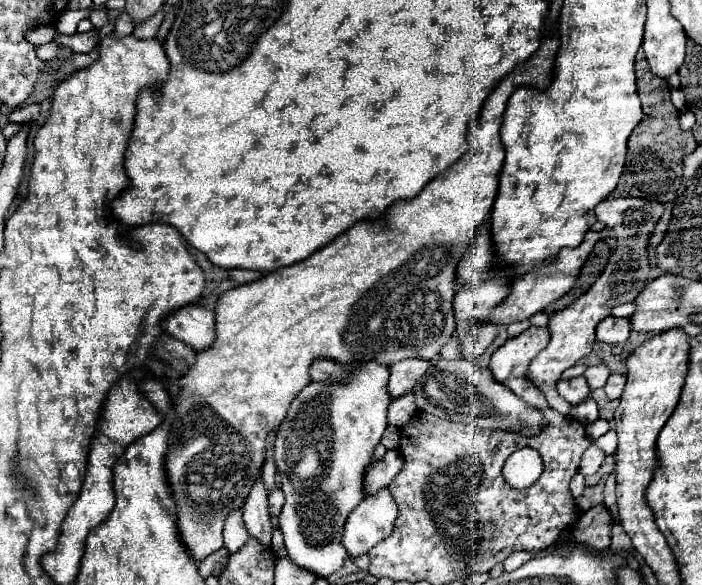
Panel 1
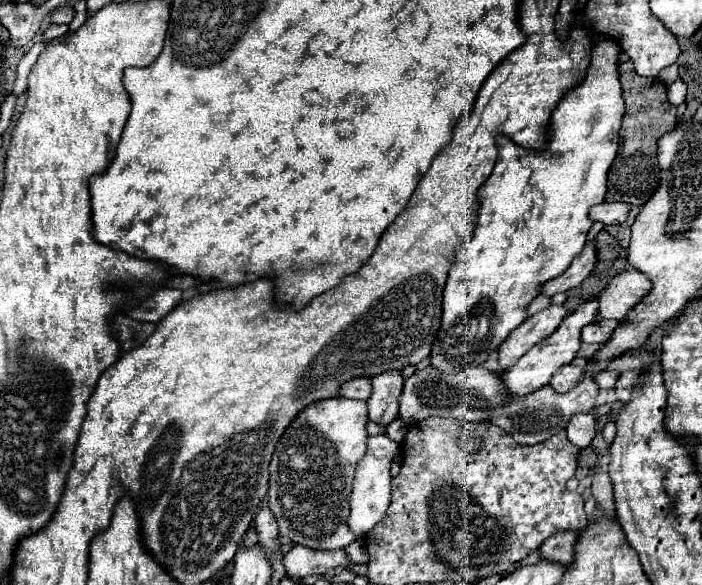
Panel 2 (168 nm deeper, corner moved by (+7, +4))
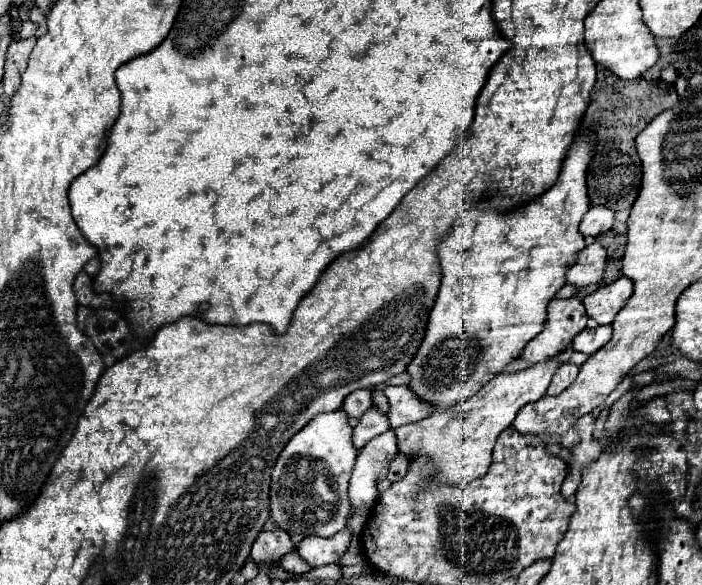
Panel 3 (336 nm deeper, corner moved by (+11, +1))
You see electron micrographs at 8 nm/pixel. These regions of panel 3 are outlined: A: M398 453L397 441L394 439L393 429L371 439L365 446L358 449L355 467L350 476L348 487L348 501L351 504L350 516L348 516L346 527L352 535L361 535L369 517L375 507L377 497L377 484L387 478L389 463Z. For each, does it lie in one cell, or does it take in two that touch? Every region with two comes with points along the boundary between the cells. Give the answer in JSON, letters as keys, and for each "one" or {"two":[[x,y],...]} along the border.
{"A":"one"}

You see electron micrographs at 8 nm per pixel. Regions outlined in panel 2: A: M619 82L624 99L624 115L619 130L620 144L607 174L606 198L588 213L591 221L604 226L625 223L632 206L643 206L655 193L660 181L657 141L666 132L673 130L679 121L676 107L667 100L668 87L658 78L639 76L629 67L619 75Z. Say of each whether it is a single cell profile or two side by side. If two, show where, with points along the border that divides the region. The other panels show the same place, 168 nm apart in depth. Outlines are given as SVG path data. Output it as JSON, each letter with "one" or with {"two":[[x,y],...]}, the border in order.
{"A":{"two":[[604,202],[623,201],[632,205]]}}

